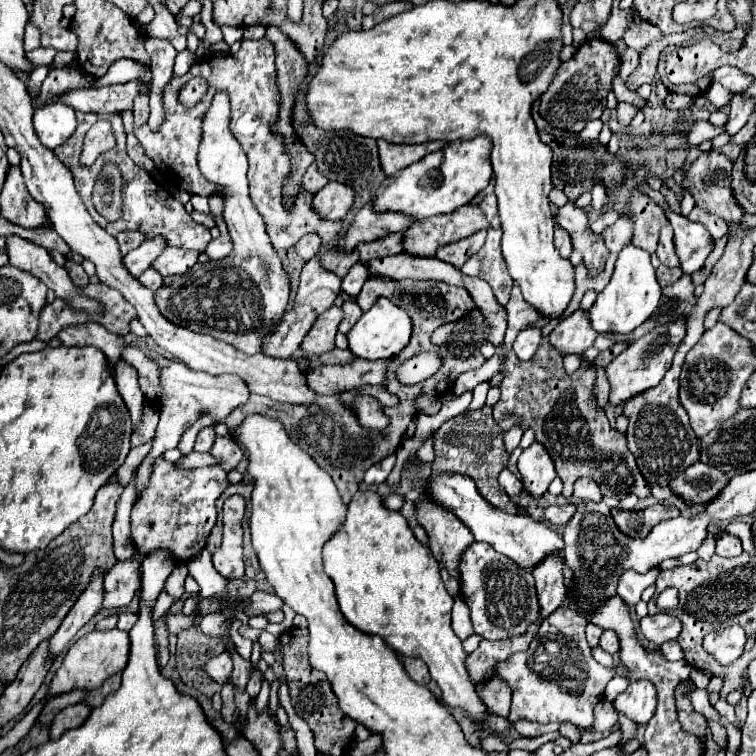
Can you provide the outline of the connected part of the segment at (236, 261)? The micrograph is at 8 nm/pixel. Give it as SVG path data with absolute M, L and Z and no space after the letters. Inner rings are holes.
M218 90L204 116L198 168L210 182L220 186L224 198L224 222L234 248L222 260L196 264L182 276L164 278L162 286L156 290L156 306L166 320L172 320L172 324L224 340L244 354L260 354L262 338L288 306L290 286L282 262L266 234L264 220L248 196L248 160L228 124L230 100L224 90Z

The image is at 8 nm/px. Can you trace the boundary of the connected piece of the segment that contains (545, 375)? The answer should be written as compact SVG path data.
M544 338L536 350L536 356L532 356L528 362L518 360L512 350L506 350L500 372L504 372L500 382L500 400L492 410L496 424L506 432L520 420L518 424L522 430L534 430L536 440L544 444L554 460L556 474L564 482L564 498L572 496L572 486L582 476L594 478L602 486L604 496L610 496L610 490L618 498L636 494L644 500L650 496L650 486L640 474L636 460L626 446L626 436L608 424L602 410L596 410L592 396L596 372L592 366L586 370L576 370L574 376L568 376L564 372L560 354Z

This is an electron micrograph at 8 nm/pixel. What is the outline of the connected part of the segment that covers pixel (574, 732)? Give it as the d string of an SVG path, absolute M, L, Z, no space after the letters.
M560 724L558 732L560 732L560 736L568 738L572 744L578 744L578 740L580 740L580 730L576 726L572 726L572 724Z

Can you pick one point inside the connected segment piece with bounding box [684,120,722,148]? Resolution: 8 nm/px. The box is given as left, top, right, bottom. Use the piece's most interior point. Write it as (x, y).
(699, 131)

